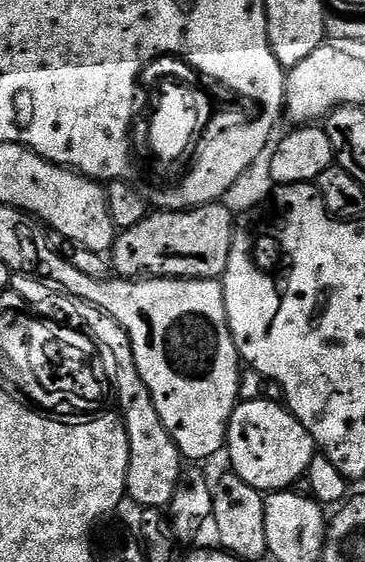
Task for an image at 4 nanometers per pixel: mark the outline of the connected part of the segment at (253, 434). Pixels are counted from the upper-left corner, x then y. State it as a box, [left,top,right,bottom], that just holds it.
[226,400,318,494]

